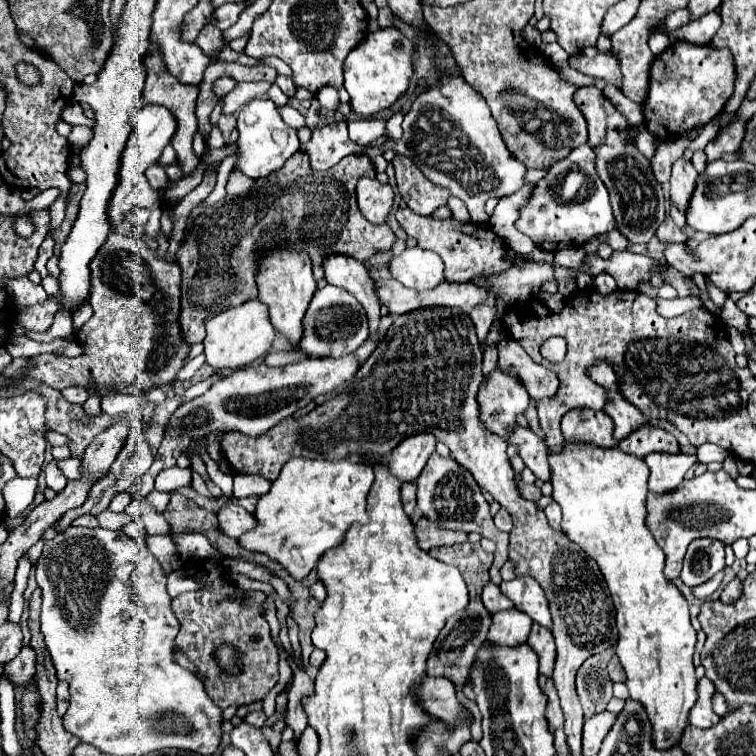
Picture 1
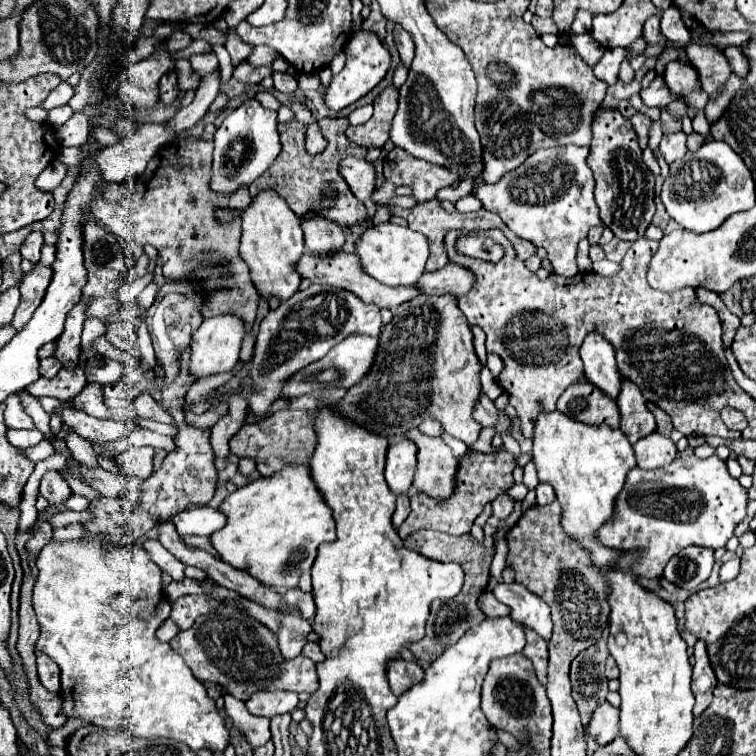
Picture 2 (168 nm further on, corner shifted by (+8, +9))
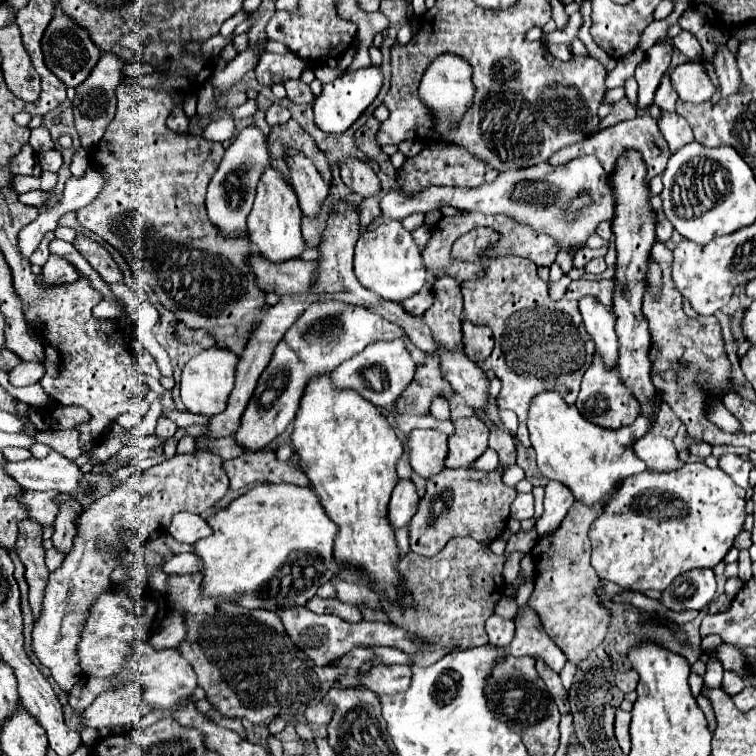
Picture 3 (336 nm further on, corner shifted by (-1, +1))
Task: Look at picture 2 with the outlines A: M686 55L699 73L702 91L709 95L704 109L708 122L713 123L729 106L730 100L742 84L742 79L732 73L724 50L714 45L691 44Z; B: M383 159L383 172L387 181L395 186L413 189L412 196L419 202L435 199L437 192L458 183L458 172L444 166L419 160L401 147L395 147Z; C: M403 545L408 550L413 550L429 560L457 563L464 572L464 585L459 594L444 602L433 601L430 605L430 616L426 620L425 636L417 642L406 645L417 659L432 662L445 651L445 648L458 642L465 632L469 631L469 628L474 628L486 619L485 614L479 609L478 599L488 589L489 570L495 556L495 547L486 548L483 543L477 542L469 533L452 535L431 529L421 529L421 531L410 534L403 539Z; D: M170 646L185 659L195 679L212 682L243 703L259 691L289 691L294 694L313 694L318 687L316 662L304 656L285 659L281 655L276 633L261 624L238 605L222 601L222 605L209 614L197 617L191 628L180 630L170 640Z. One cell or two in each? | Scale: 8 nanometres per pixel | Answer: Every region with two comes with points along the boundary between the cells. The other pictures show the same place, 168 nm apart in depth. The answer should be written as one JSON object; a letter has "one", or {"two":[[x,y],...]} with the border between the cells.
{"A":{"two":[[732,74],[724,84],[709,95]]},"B":"one","C":"one","D":"one"}

